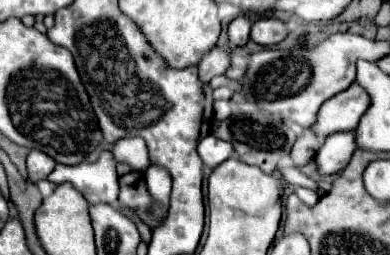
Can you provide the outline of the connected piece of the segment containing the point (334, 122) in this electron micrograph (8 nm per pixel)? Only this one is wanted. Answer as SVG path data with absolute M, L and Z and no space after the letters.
M351 84L347 90L335 94L335 98L323 102L311 130L315 130L315 136L321 140L327 138L327 134L337 134L339 130L355 130L367 106L369 96L365 90Z

